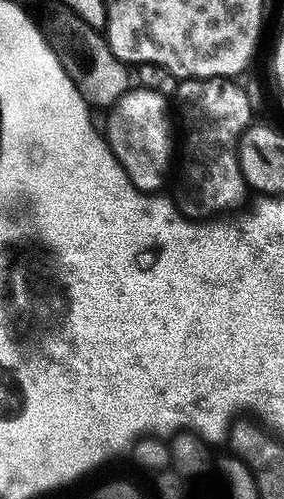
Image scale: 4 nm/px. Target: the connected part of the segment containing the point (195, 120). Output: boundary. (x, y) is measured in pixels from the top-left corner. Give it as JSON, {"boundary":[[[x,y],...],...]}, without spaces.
{"boundary":[[[209,77],[208,79],[182,79],[178,83],[178,92],[176,94],[176,102],[178,101],[178,117],[182,120],[182,137],[180,133],[180,157],[182,153],[182,178],[178,181],[178,197],[176,196],[176,204],[179,213],[183,217],[192,220],[205,222],[207,219],[217,218],[219,215],[226,215],[229,209],[234,209],[248,194],[248,186],[244,175],[240,171],[240,159],[238,158],[238,143],[242,139],[243,133],[246,132],[248,126],[251,124],[252,110],[249,105],[248,95],[245,88],[234,79],[227,79],[224,77]]]}

